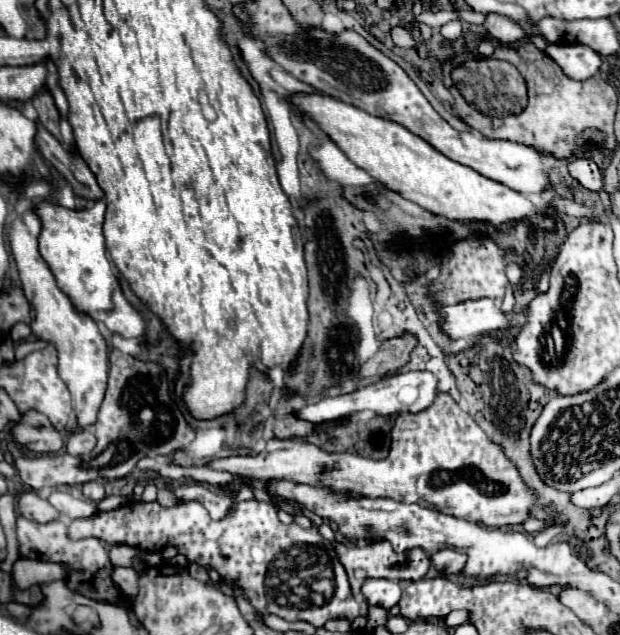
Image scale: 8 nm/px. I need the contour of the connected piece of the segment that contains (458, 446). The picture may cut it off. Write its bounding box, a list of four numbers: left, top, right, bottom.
[208,394,536,528]

